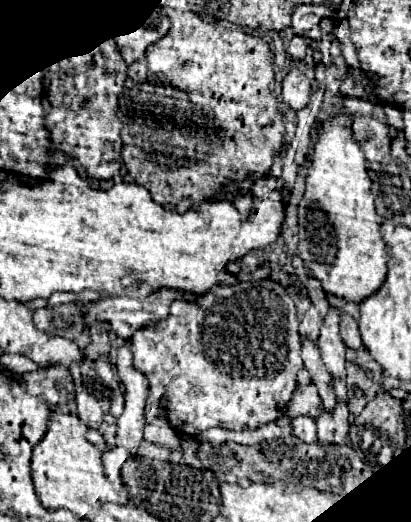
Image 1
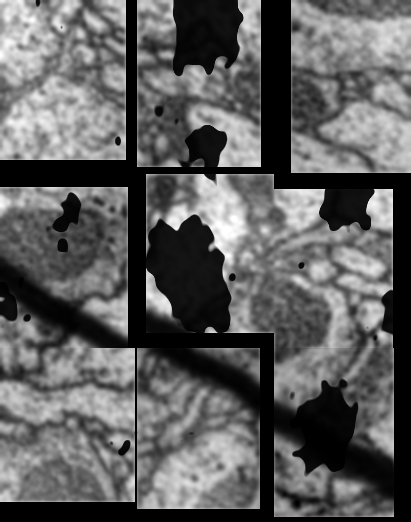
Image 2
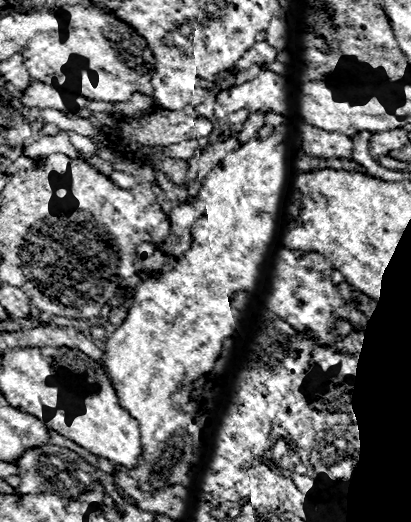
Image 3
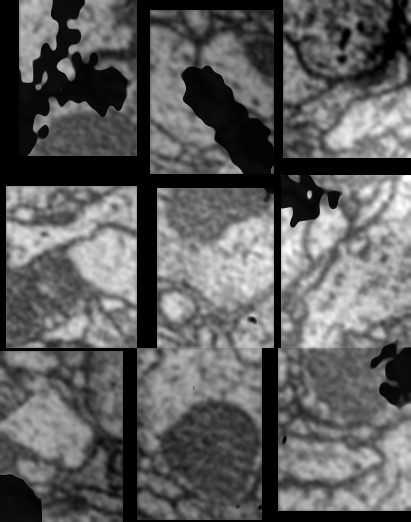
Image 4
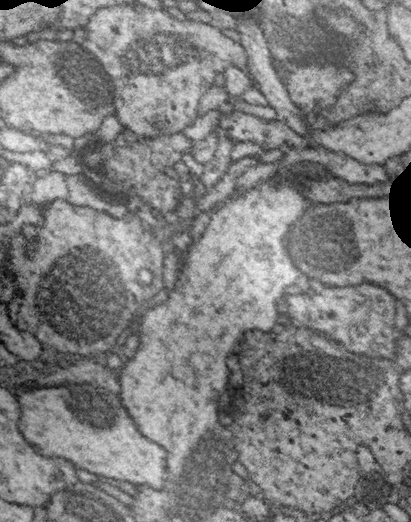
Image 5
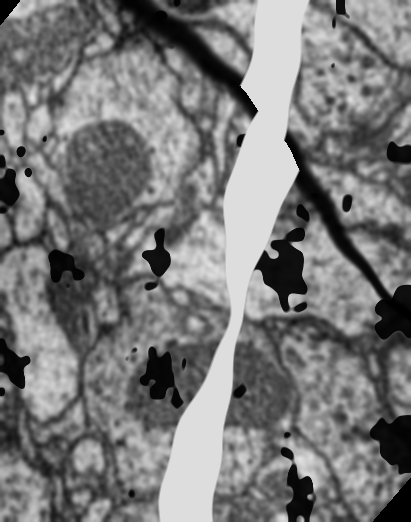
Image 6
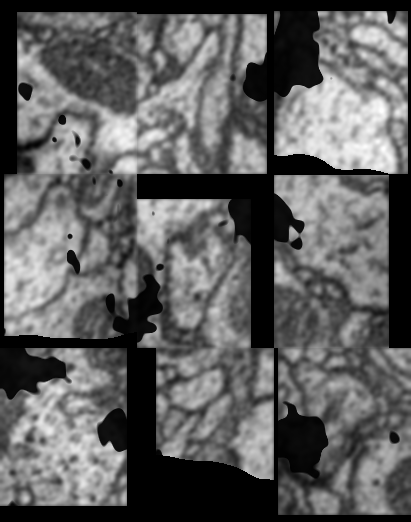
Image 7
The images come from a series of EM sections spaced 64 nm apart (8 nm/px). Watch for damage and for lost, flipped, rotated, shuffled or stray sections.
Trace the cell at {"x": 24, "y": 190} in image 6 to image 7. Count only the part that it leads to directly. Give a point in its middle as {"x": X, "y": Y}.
{"x": 213, "y": 416}

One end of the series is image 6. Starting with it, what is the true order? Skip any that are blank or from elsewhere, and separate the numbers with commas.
6, 4, 1, 2, 3, 5, 7

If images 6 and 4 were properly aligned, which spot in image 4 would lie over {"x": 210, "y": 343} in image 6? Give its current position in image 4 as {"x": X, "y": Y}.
{"x": 54, "y": 128}

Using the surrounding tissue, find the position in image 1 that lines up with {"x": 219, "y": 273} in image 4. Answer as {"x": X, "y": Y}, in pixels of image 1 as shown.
{"x": 239, "y": 73}

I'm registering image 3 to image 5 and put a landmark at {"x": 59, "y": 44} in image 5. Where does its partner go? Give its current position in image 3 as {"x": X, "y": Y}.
{"x": 98, "y": 7}

